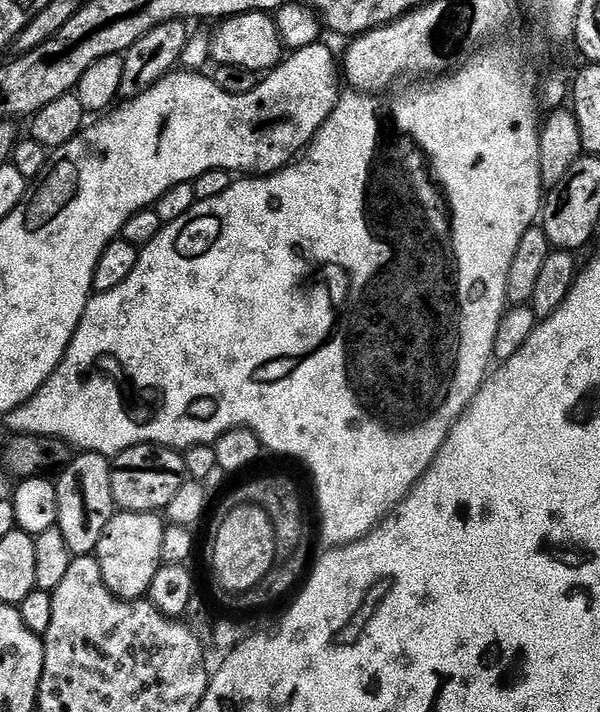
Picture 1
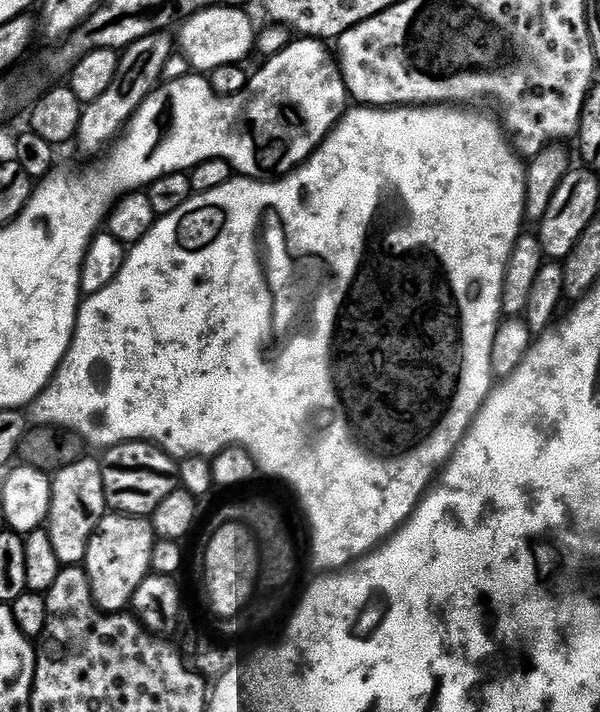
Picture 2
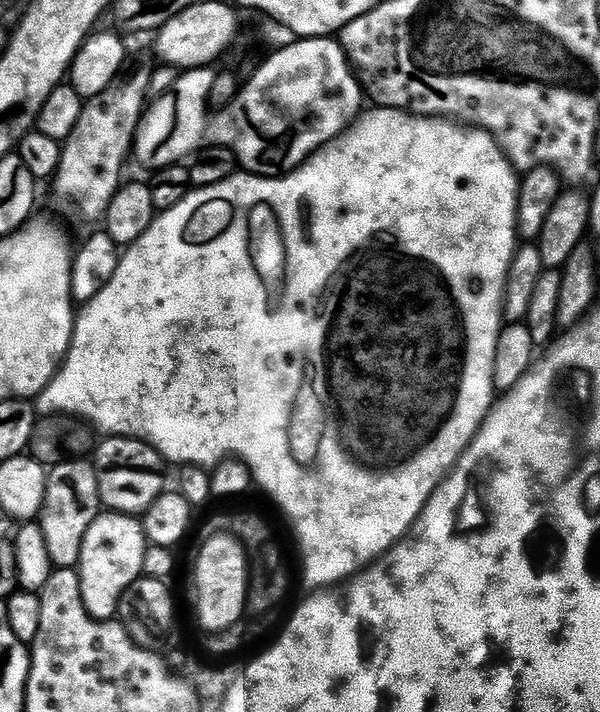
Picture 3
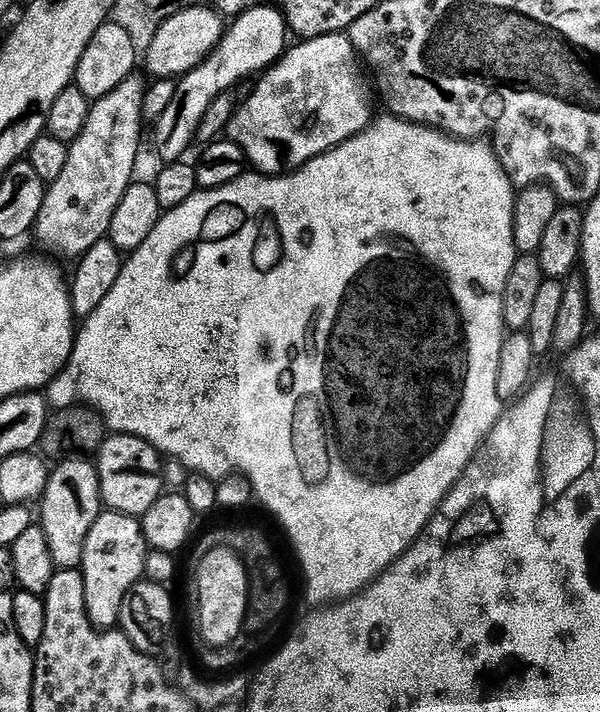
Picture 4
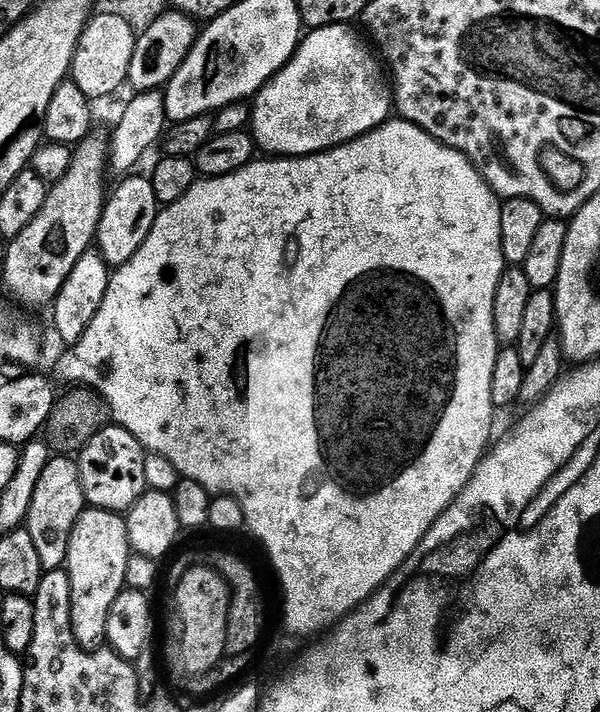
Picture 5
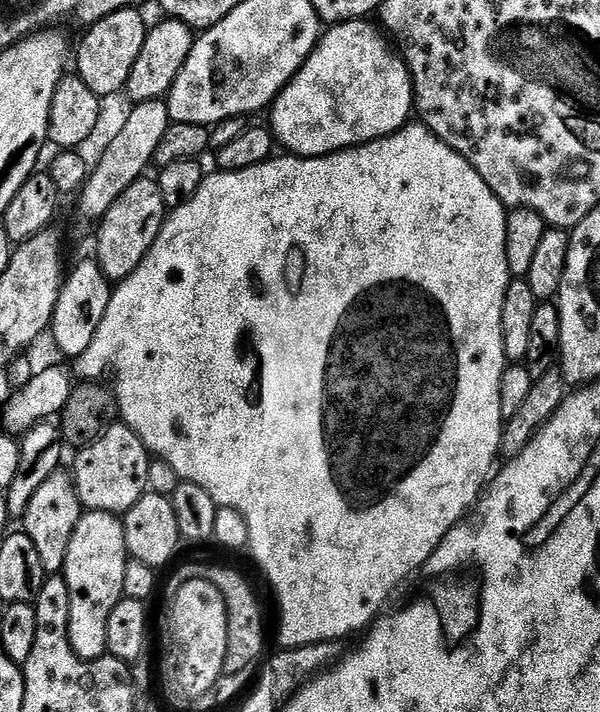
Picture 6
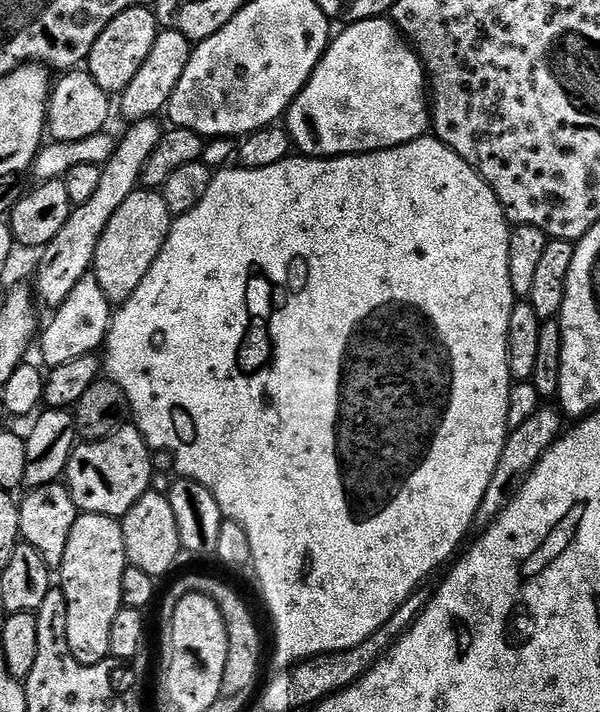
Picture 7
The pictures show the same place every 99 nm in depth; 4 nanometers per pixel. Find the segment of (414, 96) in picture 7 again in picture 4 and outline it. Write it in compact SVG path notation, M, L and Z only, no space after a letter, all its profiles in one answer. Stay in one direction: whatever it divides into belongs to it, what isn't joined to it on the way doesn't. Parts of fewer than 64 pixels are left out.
M332 32L328 36L305 39L297 48L289 47L284 55L255 81L256 89L248 97L243 97L226 129L227 135L235 144L242 146L249 165L260 171L257 173L284 174L289 170L299 169L314 157L323 156L331 148L340 147L342 142L359 137L373 123L374 92L366 76L364 81L363 75L365 76L365 73L362 71L356 47L347 35Z

